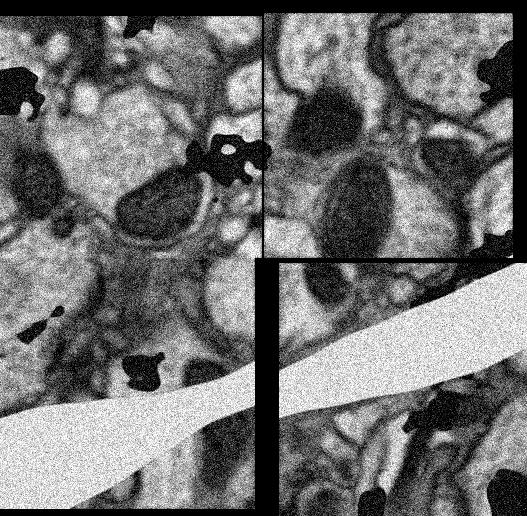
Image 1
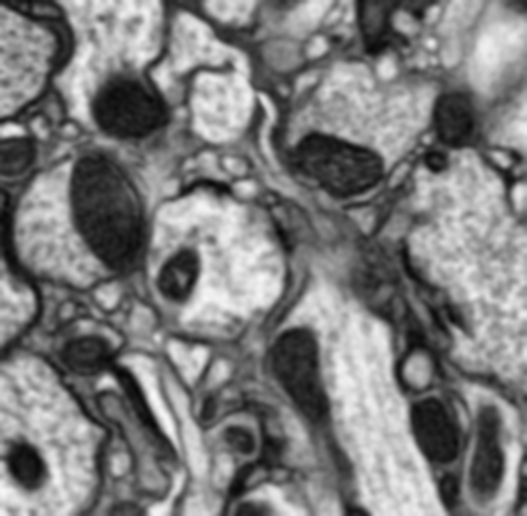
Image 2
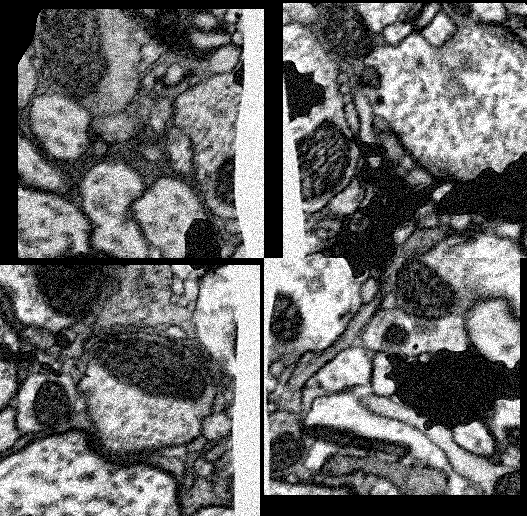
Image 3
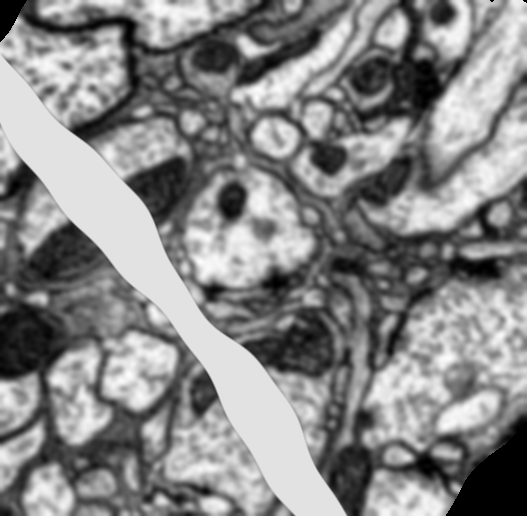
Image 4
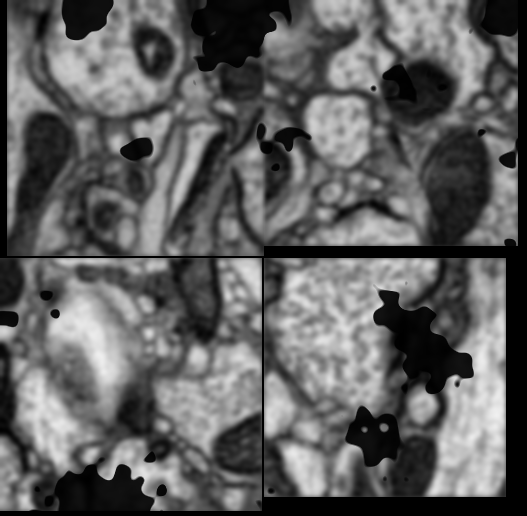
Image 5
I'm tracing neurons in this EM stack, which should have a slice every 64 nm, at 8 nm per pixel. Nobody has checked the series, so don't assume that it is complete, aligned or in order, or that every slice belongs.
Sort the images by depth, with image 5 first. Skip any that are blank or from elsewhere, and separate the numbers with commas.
5, 2, 1, 3, 4

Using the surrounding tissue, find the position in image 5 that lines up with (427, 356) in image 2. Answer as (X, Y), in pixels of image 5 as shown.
(412, 395)

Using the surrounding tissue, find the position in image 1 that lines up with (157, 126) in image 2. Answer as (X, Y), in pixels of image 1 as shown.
(297, 148)

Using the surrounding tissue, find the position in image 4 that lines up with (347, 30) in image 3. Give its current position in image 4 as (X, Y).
(348, 473)

